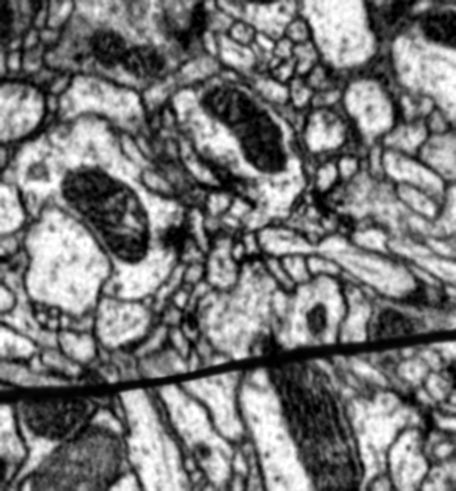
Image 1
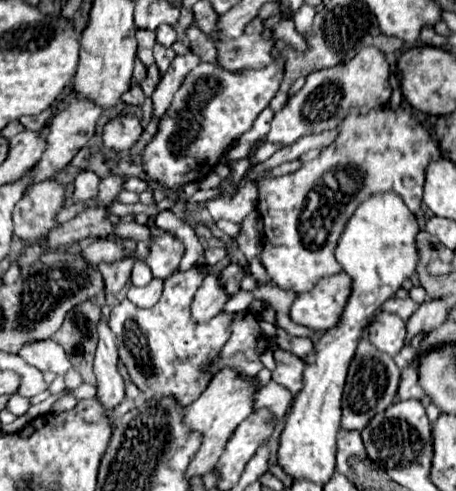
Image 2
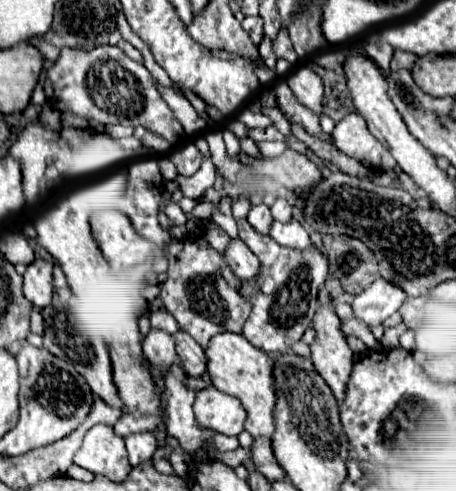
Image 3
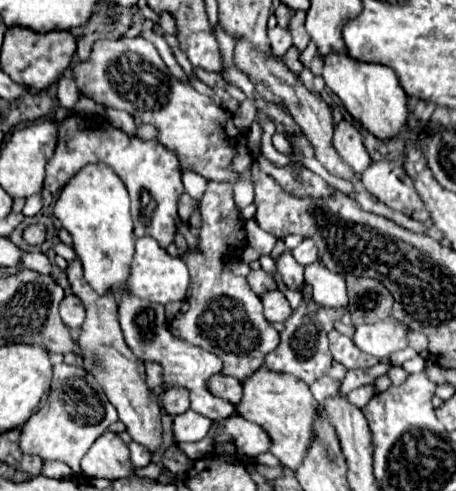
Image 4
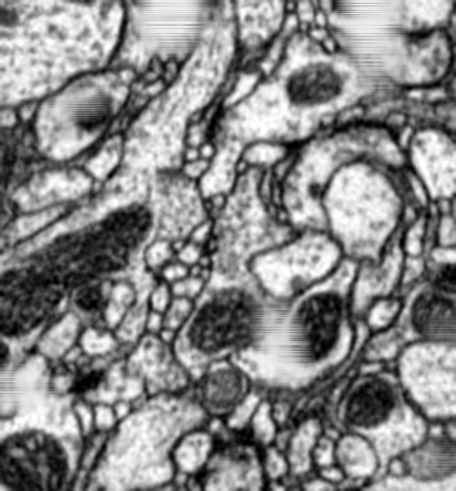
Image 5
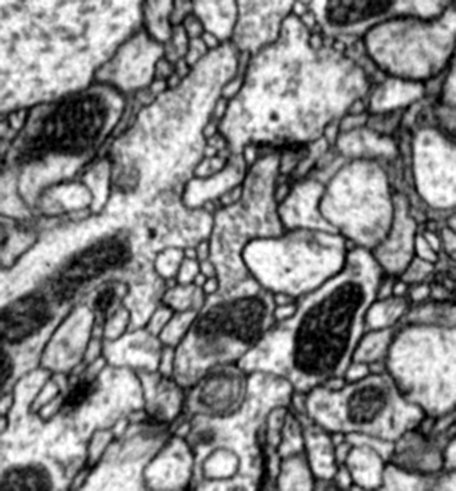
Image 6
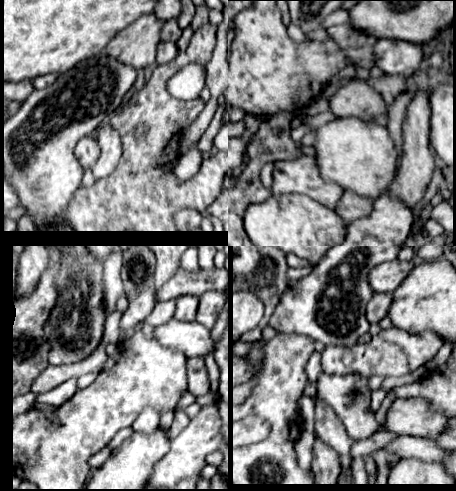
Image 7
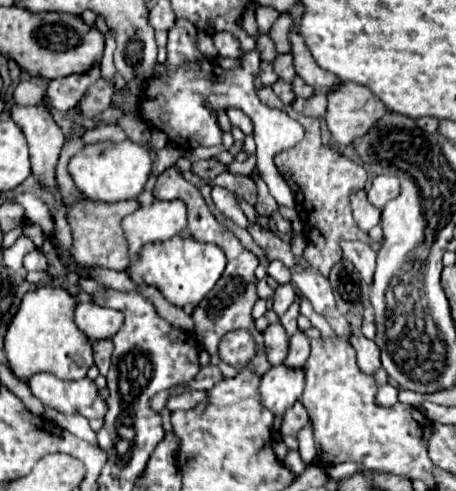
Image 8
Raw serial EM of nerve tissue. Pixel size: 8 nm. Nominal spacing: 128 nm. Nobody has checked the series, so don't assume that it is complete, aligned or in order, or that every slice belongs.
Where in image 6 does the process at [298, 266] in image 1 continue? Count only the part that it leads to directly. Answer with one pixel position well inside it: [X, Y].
[117, 323]

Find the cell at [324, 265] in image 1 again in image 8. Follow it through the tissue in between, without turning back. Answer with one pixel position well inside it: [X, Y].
[278, 271]

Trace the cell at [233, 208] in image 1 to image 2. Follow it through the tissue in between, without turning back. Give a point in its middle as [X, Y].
[235, 209]

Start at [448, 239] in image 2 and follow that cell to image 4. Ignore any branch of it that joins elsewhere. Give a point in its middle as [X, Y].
[34, 204]

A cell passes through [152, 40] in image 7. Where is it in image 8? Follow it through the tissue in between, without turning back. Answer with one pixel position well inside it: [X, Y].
[352, 113]

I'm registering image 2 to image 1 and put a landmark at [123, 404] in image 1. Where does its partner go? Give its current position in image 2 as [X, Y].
[337, 414]

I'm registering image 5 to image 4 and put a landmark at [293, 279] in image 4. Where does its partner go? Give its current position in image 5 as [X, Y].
[162, 277]

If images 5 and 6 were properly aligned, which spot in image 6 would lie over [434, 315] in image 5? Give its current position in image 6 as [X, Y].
[439, 313]

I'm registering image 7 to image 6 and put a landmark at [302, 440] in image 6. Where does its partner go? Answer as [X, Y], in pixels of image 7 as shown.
[332, 393]

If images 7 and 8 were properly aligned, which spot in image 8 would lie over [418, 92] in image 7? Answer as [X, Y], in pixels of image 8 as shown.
[44, 126]

